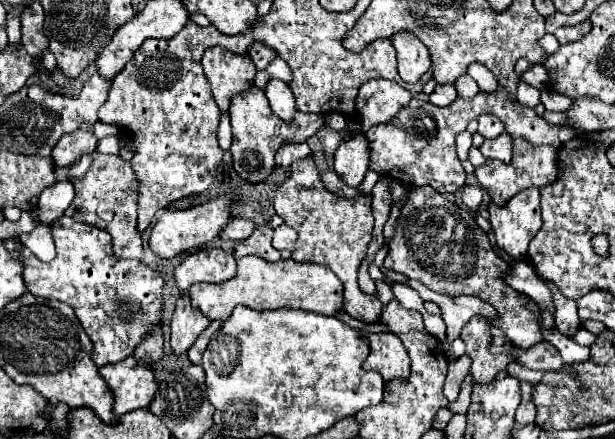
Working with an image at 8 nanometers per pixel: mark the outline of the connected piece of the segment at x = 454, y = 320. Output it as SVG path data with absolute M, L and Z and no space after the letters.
M408 280L408 286L412 286L422 300L432 300L440 306L442 318L446 322L446 334L448 334L448 342L452 342L454 338L458 338L460 330L464 328L464 324L474 316L474 314L482 314L488 318L494 318L496 312L490 304L482 302L480 298L472 298L472 296L460 296L460 298L446 298L442 294L434 294L430 292L426 286L422 286L420 282Z

